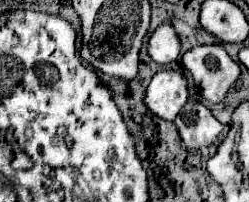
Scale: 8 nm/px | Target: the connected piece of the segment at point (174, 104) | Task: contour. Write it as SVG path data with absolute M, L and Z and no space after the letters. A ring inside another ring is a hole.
M172 69L158 71L146 87L144 95L144 105L148 111L162 121L172 121L186 101L188 83L178 71Z

